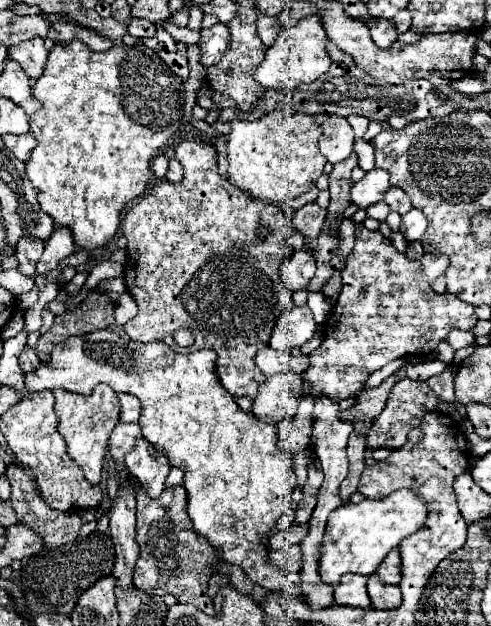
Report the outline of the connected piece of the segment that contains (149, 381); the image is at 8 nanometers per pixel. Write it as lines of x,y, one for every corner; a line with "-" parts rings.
93,331
89,335
71,337
51,351
51,359
35,371
25,373
27,391
65,389
71,393
89,395
95,385
107,383
117,393
131,393
141,401
141,433
151,443
155,453
169,459
171,467
183,469
183,487
187,491
187,513
193,521
193,531
203,535
225,563
239,565
251,581
267,591
287,587
287,575
267,559
267,539
277,519
291,507
292,493
297,485
293,470
293,455
277,447
277,427
253,419
243,413
233,397
219,385
215,377
215,351
201,349
191,353
175,353
165,343
131,343
113,331

